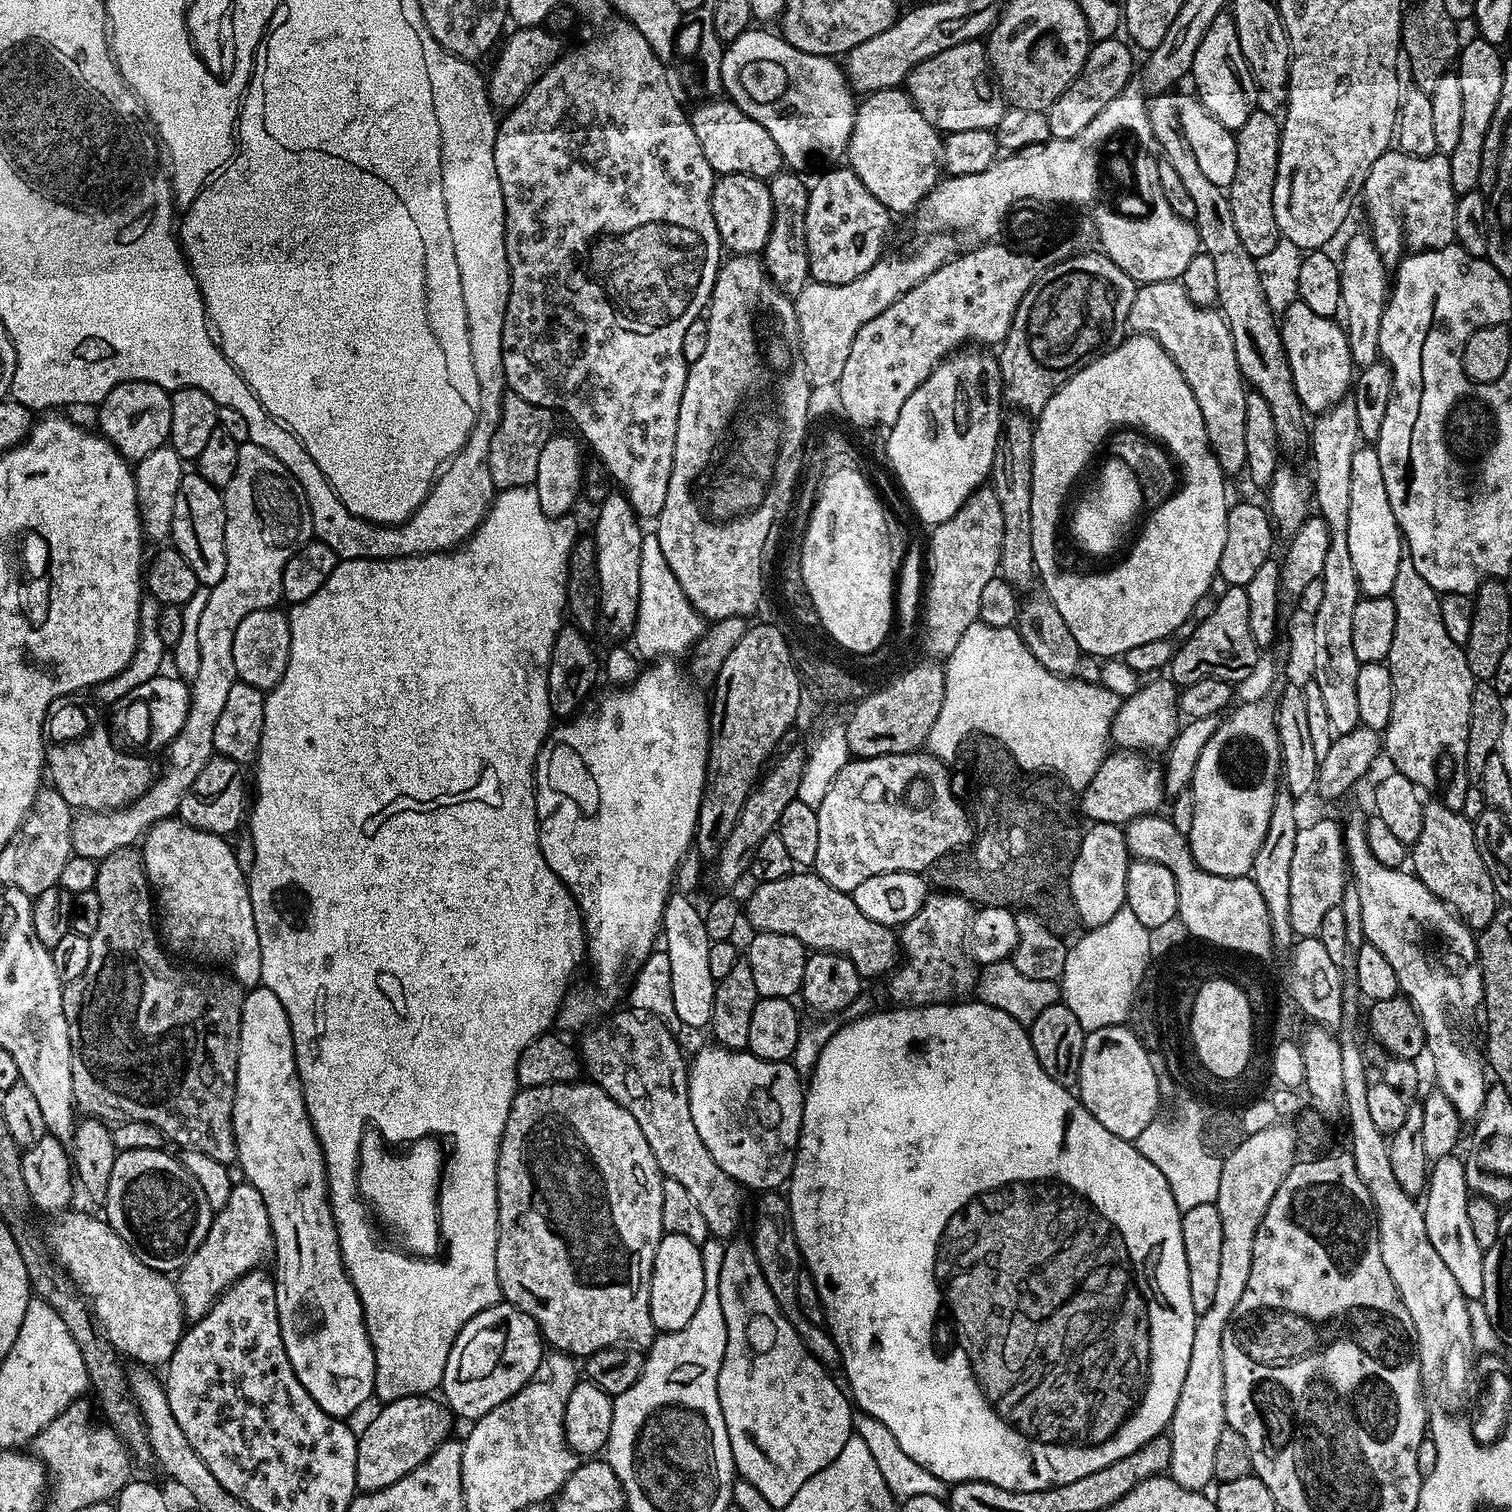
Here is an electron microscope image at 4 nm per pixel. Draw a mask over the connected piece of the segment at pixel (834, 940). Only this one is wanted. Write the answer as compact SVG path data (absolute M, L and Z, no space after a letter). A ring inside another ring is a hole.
M796 870L791 876L765 884L757 883L755 887L742 912L756 932L790 934L809 950L842 954L854 962L854 970L858 970L862 978L883 977L897 963L897 933L882 922L870 922L870 918L854 906L849 893L831 888L815 871Z

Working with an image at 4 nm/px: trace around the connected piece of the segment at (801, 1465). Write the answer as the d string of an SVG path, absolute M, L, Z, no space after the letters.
M729 1239L724 1244L722 1270L718 1274L718 1302L722 1302L722 1318L726 1318L726 1354L718 1370L718 1402L722 1406L737 1473L750 1482L770 1506L781 1510L802 1490L804 1482L838 1458L838 1450L842 1450L854 1434L854 1408L845 1389L832 1381L828 1373L831 1371L813 1358L811 1350L780 1313L755 1257L751 1239L738 1239Z

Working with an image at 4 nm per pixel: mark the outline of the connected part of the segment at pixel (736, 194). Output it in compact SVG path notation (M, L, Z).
M742 174L720 176L712 185L712 213L714 226L718 226L721 245L729 253L738 256L763 253L772 225L770 190L765 181Z

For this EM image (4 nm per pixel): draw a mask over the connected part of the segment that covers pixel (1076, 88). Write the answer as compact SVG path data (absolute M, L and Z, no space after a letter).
M1097 40L1089 47L1082 70L1072 79L1068 89L1046 109L1052 139L1069 140L1082 134L1082 130L1086 130L1086 126L1090 126L1090 122L1094 122L1094 118L1098 118L1098 114L1102 114L1102 110L1106 110L1106 106L1110 106L1110 102L1114 102L1114 98L1118 98L1118 94L1126 87L1128 81L1133 79L1133 49L1121 40Z

